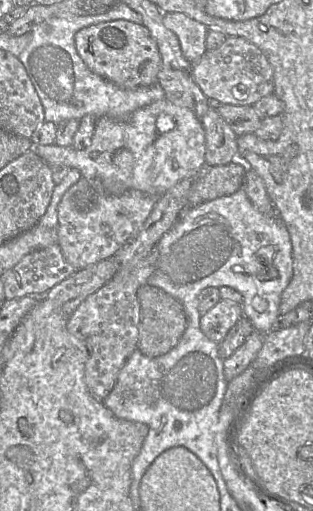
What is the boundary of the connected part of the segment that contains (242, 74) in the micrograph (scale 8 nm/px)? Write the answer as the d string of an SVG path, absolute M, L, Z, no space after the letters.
M228 36L218 49L206 51L193 64L192 74L212 104L253 106L261 98L274 94L271 64L256 45L242 37Z

